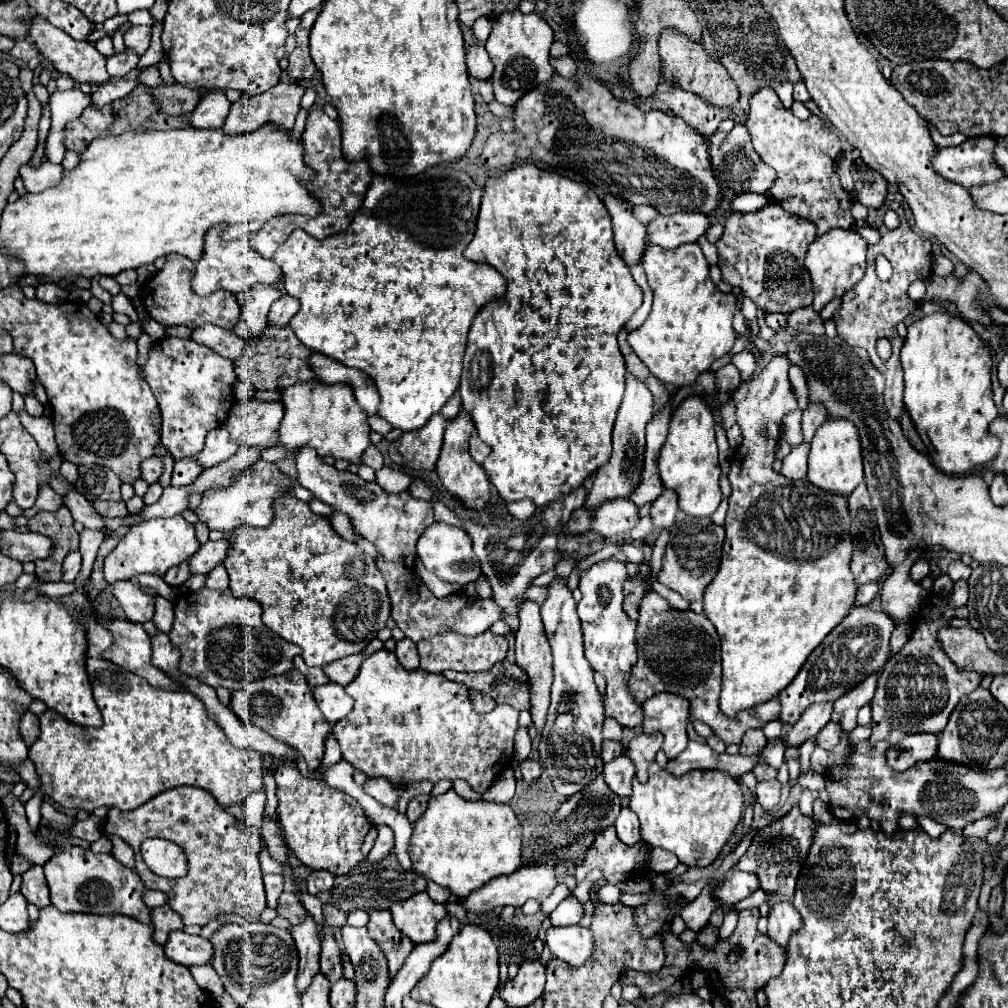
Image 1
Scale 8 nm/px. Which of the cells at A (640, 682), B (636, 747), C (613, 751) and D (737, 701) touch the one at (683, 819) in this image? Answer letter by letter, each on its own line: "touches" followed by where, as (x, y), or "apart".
A: apart
B: touches (647, 772)
C: apart
D: apart

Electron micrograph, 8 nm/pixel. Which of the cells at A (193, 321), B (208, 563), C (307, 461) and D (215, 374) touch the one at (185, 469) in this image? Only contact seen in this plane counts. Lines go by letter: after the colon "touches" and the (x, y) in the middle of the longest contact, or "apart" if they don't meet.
A: apart
B: apart
C: apart
D: touches (185, 456)

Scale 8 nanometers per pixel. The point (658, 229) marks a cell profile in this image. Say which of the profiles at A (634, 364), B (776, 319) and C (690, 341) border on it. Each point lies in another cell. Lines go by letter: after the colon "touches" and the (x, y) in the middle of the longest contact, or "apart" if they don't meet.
A: apart
B: apart
C: touches (671, 249)

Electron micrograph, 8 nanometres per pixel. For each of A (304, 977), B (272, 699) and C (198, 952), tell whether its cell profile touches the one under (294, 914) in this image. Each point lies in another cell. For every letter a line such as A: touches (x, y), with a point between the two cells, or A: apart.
A: touches (301, 919)
B: apart
C: apart

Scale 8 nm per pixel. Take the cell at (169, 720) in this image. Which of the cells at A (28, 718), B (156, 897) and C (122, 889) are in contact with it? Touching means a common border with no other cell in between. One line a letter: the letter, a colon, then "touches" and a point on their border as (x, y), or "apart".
A: touches (39, 731)
B: apart
C: apart

